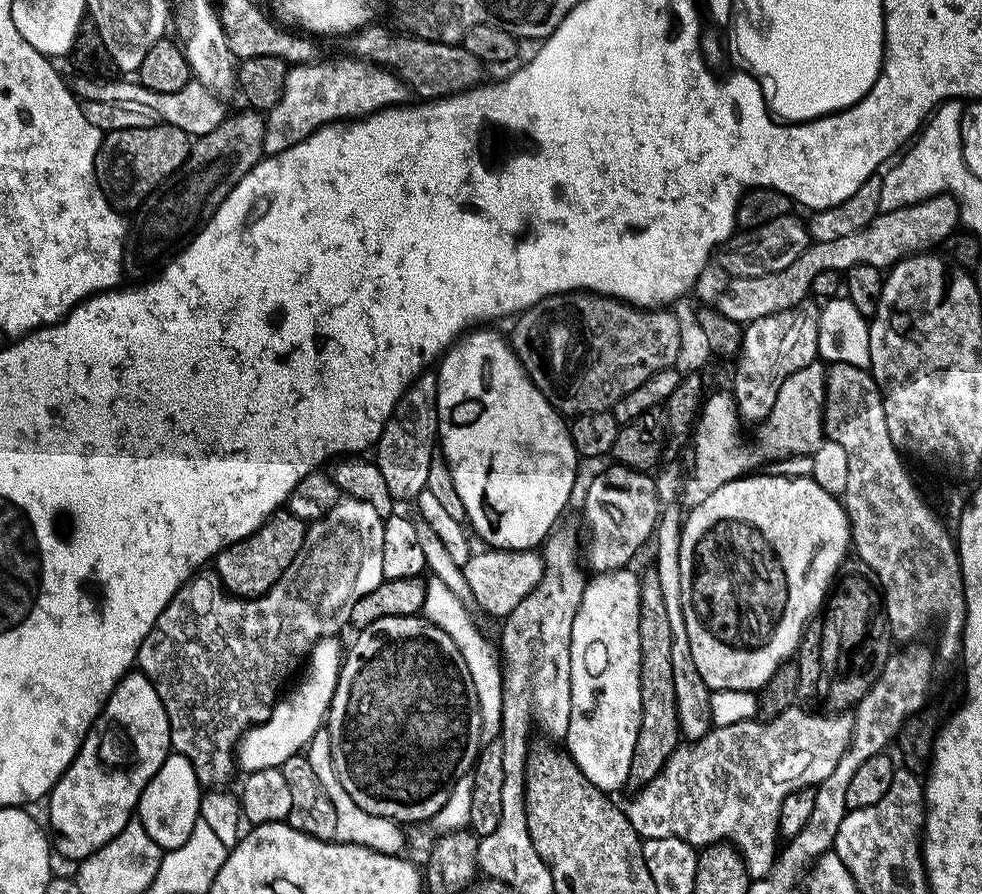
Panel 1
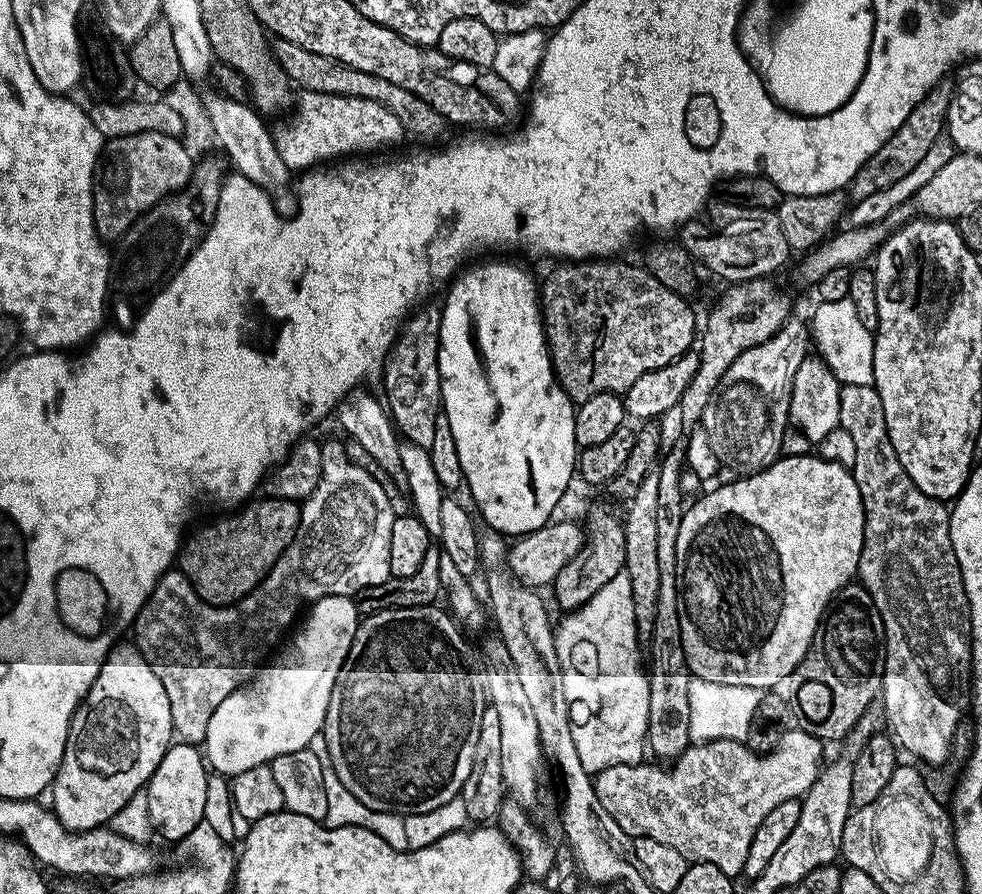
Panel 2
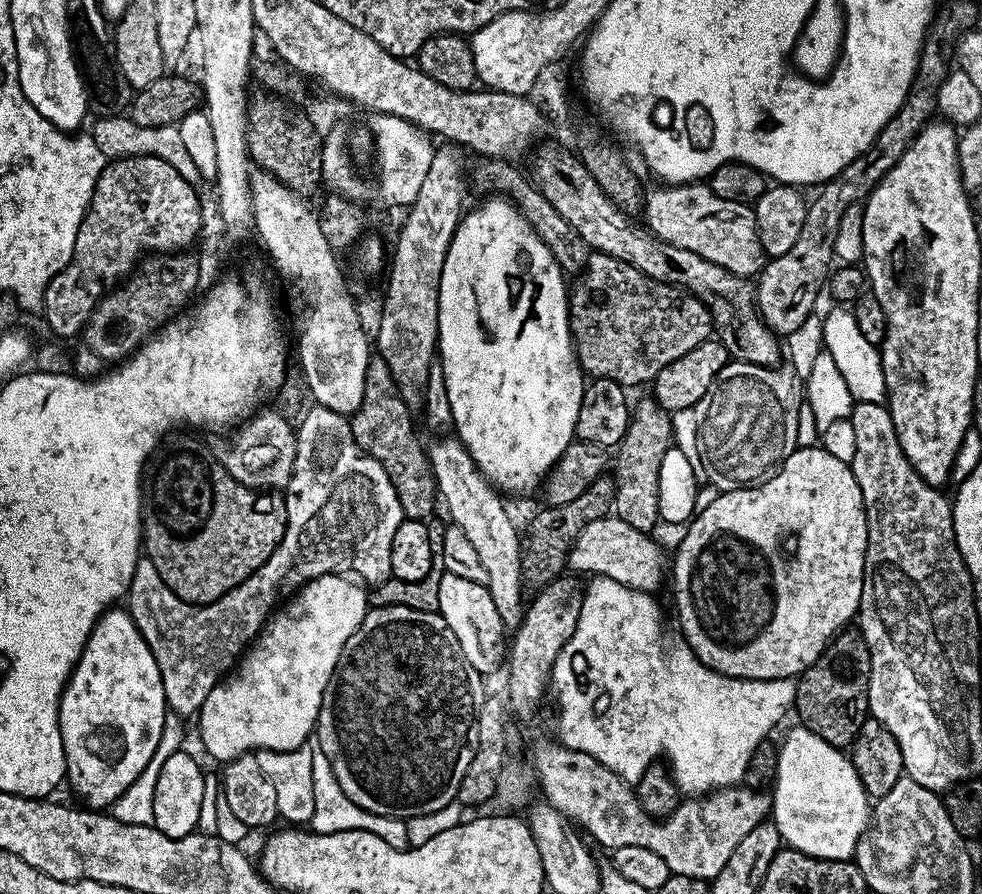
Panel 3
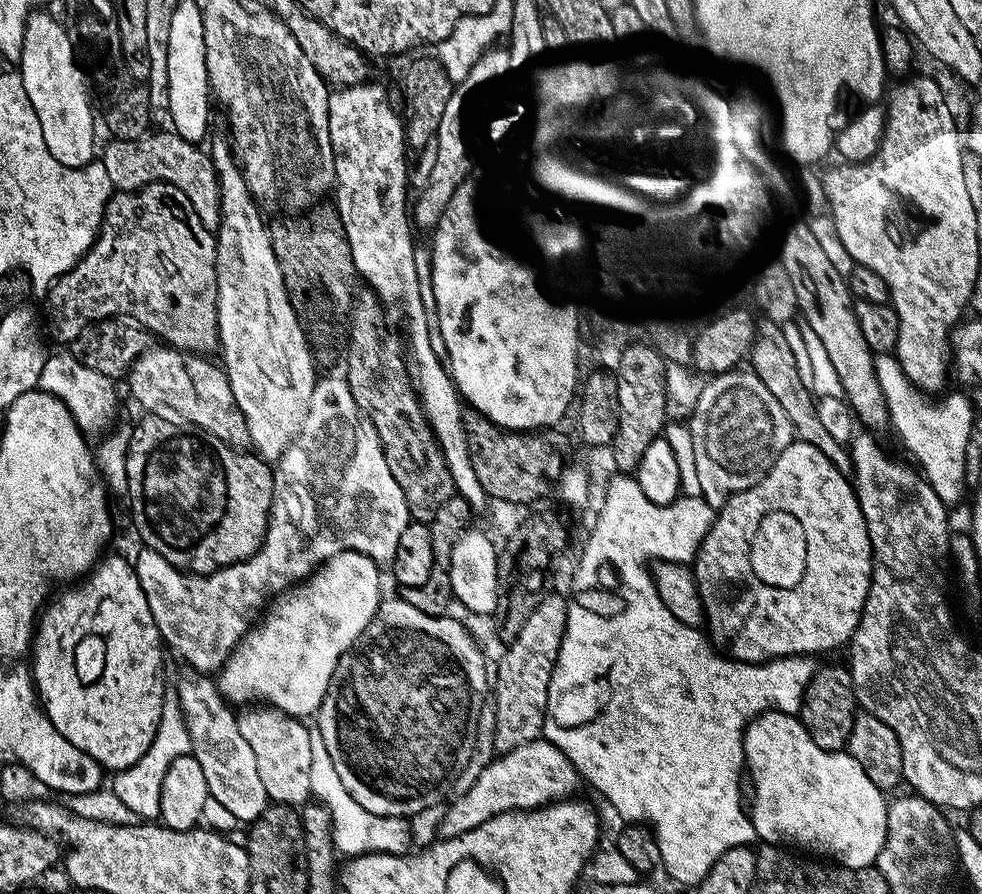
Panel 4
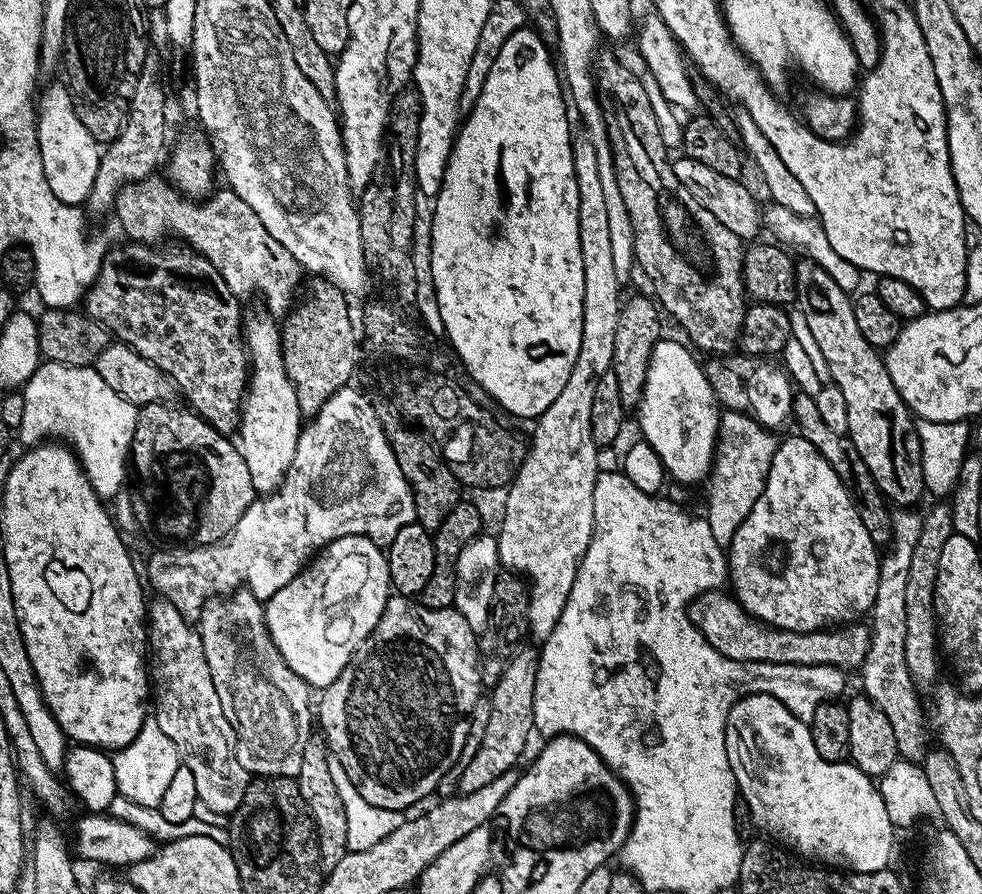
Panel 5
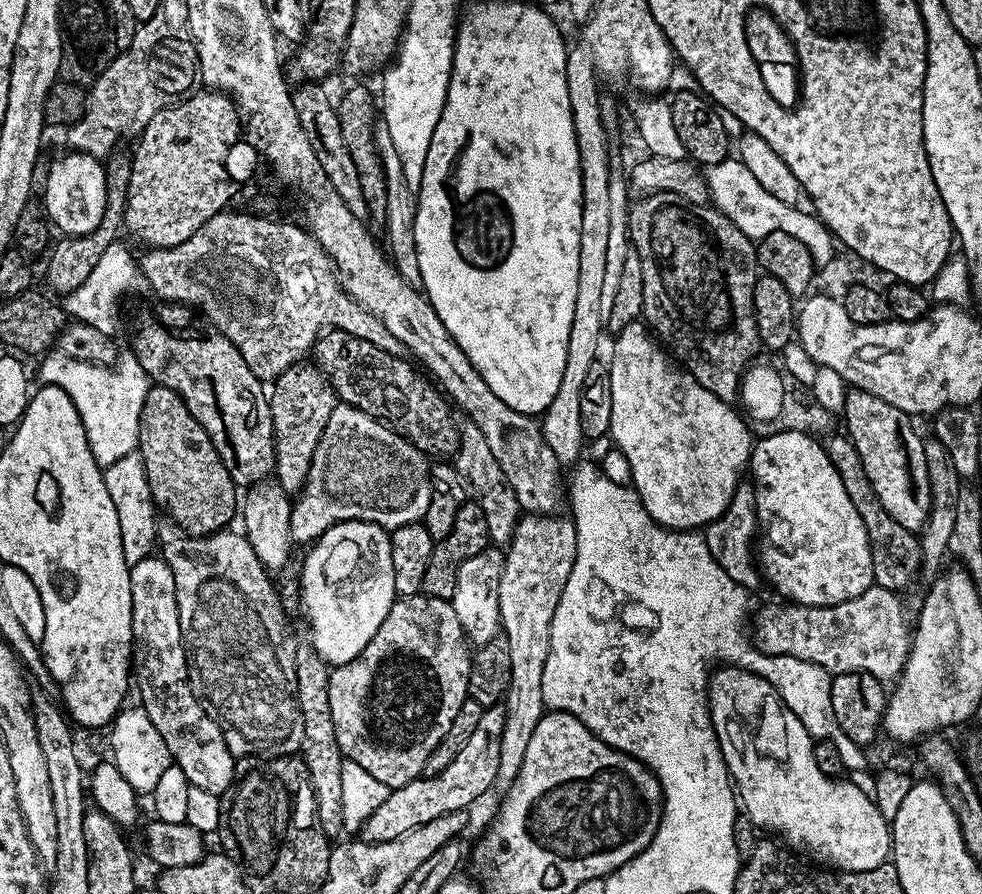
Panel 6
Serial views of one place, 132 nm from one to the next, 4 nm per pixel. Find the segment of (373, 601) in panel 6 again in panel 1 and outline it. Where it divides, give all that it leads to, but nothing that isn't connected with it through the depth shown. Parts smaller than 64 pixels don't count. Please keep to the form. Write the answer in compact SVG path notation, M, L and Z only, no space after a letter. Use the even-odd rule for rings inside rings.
M325 638L318 641L312 648L306 661L306 667L299 677L300 685L292 693L289 691L287 695L277 700L268 720L249 728L240 737L234 755L239 767L244 768L245 773L279 768L286 762L286 758L303 753L307 749L316 731L325 723L328 707L334 698L334 690L342 663L342 648L340 652L338 641L339 639L336 638Z

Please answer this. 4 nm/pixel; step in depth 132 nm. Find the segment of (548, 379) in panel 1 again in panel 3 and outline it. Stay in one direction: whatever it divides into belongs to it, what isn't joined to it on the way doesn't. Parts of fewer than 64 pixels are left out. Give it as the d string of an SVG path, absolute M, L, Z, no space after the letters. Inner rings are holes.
M592 252L573 280L576 281L573 284L571 281L568 288L568 325L572 331L576 361L589 377L605 376L625 386L647 385L662 366L670 366L674 358L690 354L694 346L713 335L712 315L699 298L691 296L685 288L644 276L634 266L612 258L610 254Z

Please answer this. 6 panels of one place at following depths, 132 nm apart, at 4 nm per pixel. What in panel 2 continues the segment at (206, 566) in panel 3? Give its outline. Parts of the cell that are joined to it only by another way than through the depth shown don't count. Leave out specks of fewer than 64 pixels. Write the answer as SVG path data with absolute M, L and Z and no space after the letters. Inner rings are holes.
M253 499L245 503L233 516L224 516L205 528L200 528L192 537L183 541L178 553L178 568L192 583L201 600L216 607L236 604L244 596L249 596L270 574L278 558L290 546L300 528L301 505L295 500Z

